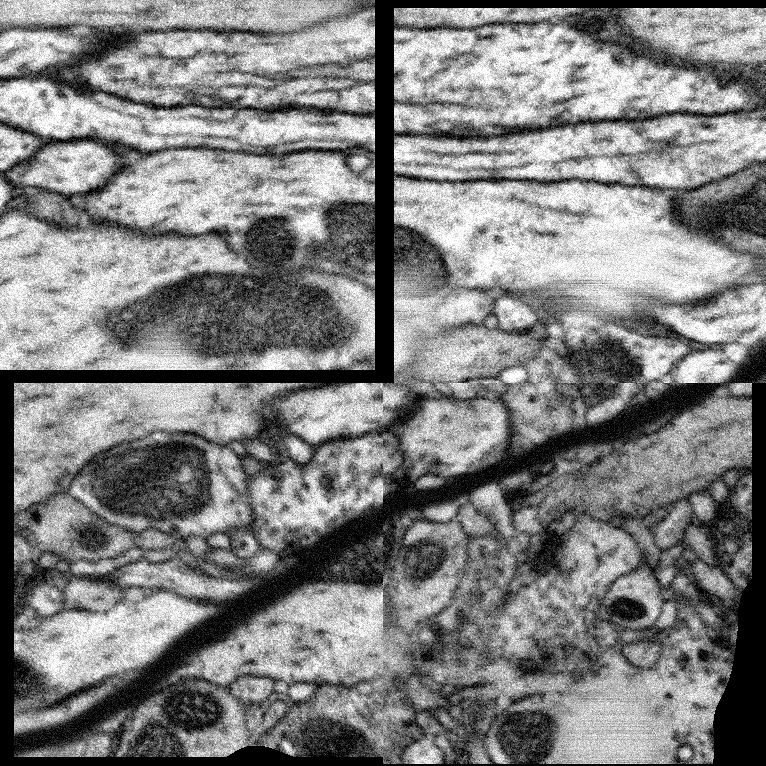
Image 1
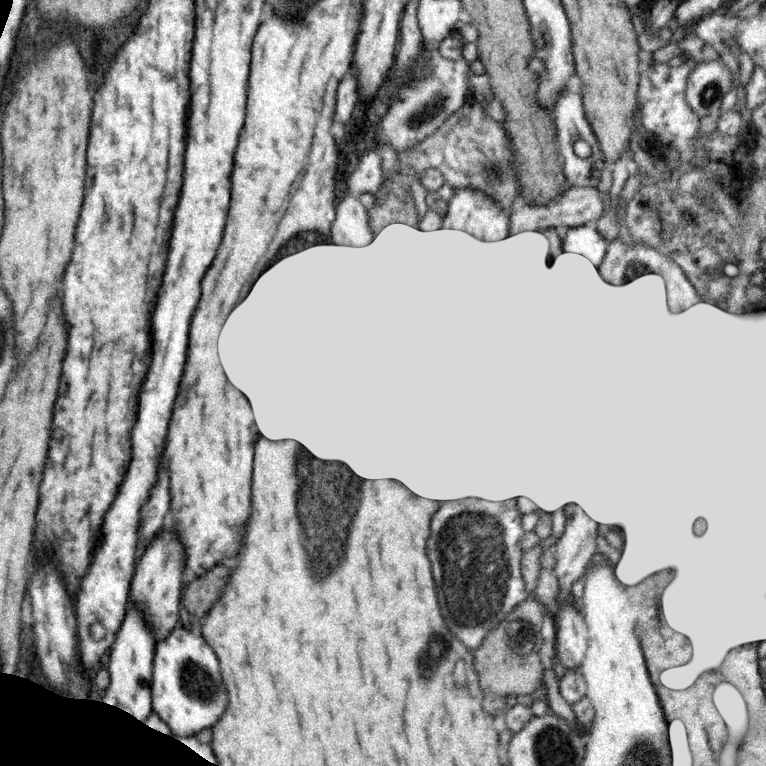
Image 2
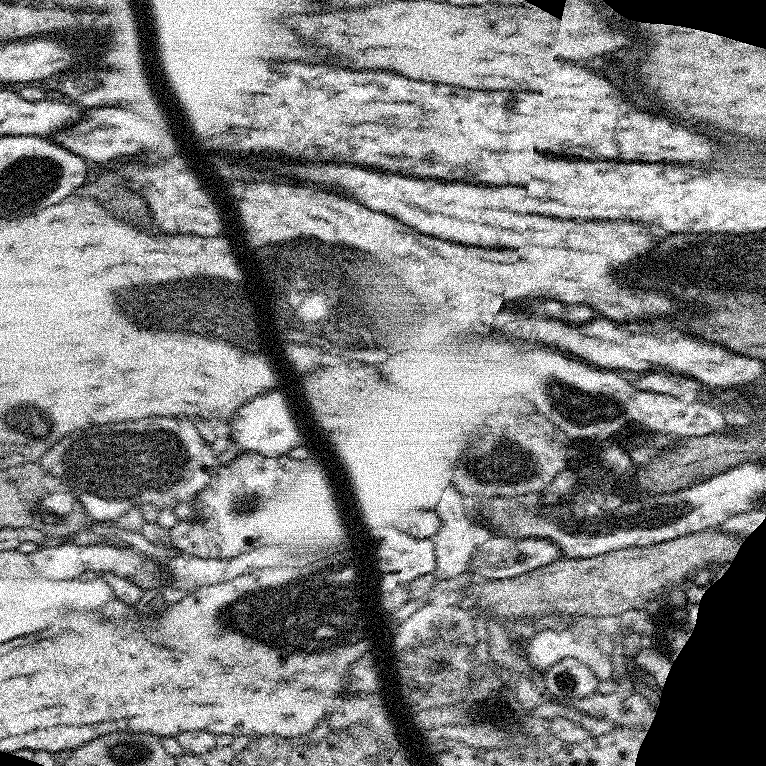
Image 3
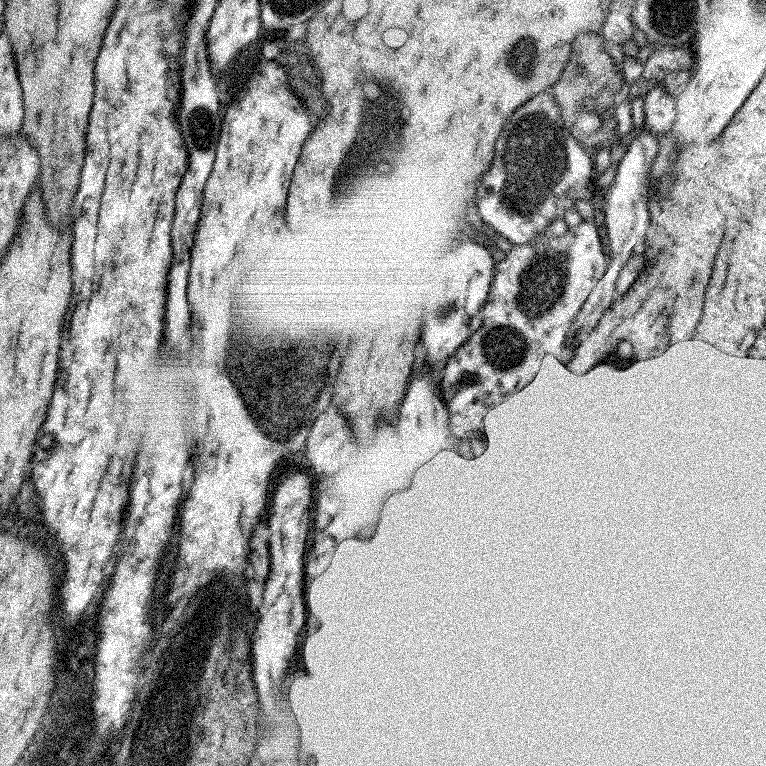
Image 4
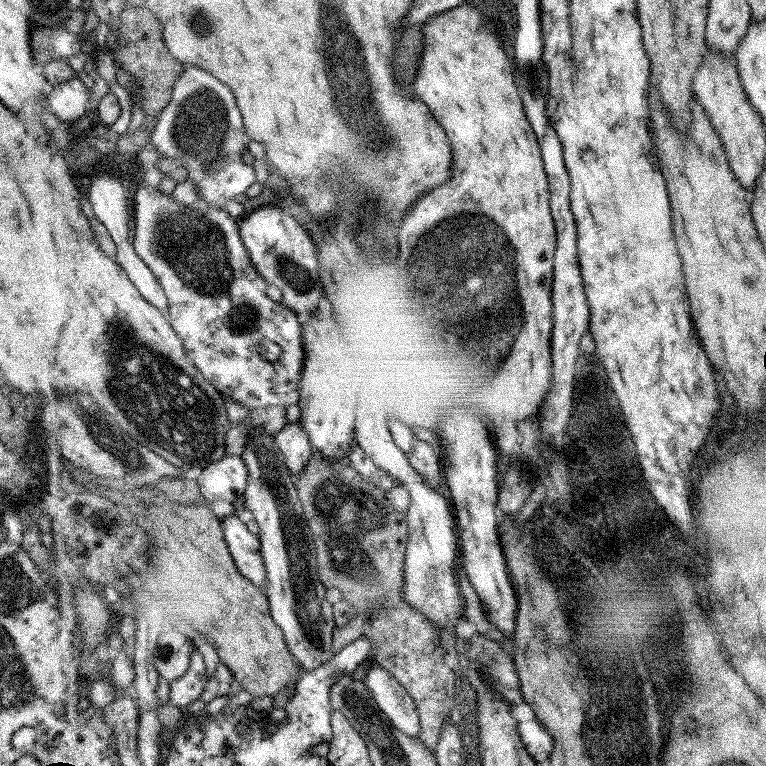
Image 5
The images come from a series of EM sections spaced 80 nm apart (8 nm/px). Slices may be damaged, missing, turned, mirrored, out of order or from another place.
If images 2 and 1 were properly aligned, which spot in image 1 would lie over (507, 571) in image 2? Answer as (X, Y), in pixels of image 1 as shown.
(155, 514)

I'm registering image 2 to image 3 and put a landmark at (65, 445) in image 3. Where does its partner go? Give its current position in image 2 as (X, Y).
(453, 626)

